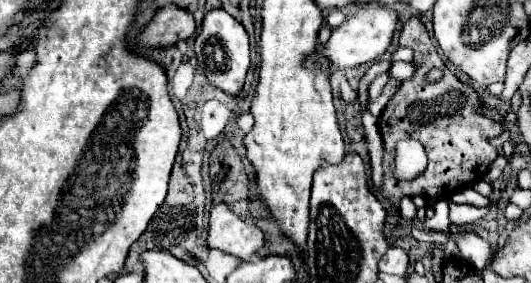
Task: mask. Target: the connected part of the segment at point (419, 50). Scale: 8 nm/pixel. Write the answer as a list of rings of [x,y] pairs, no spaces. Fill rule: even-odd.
[[[412,17],[404,23],[402,31],[400,31],[400,39],[398,39],[400,47],[410,47],[414,49],[414,75],[410,79],[404,79],[400,89],[390,97],[388,105],[384,107],[382,115],[378,117],[378,127],[384,139],[384,149],[394,157],[396,151],[396,143],[400,139],[416,139],[424,145],[426,155],[428,155],[428,167],[422,175],[418,175],[412,181],[398,181],[394,179],[394,167],[392,167],[392,157],[386,157],[384,167],[388,171],[384,171],[384,185],[380,189],[380,195],[386,199],[388,207],[390,207],[390,217],[386,219],[390,225],[398,223],[400,215],[396,211],[400,199],[404,195],[412,197],[412,195],[424,195],[426,199],[434,201],[434,199],[446,199],[450,195],[454,195],[462,185],[474,183],[478,179],[482,179],[488,171],[488,167],[492,165],[492,161],[498,157],[496,149],[490,145],[488,139],[498,137],[504,127],[492,119],[486,119],[478,113],[480,109],[480,101],[478,95],[474,93],[472,87],[460,83],[444,65],[444,61],[440,59],[440,55],[436,53],[426,27],[422,25],[420,19]],[[440,67],[442,69],[442,79],[428,83],[428,71]]]

